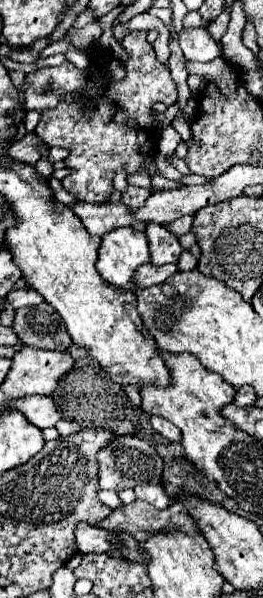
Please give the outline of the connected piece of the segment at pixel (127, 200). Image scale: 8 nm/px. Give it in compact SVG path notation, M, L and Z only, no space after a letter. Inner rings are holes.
M127 186L125 190L123 190L123 198L121 198L121 202L123 204L127 204L129 208L133 208L135 210L135 206L139 208L139 206L143 206L143 202L151 196L151 188L139 188L139 186Z

